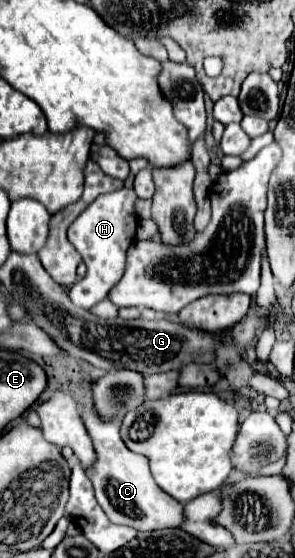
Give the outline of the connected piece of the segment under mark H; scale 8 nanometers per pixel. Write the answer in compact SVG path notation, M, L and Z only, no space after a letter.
M120 189L114 193L100 195L90 207L70 225L68 229L68 241L76 247L76 251L82 255L88 273L84 279L76 281L72 289L68 291L68 297L74 305L82 309L92 309L102 299L106 299L106 293L118 283L118 279L124 273L124 261L126 261L126 249L136 239L138 229L138 217L134 211L136 193L134 189Z

